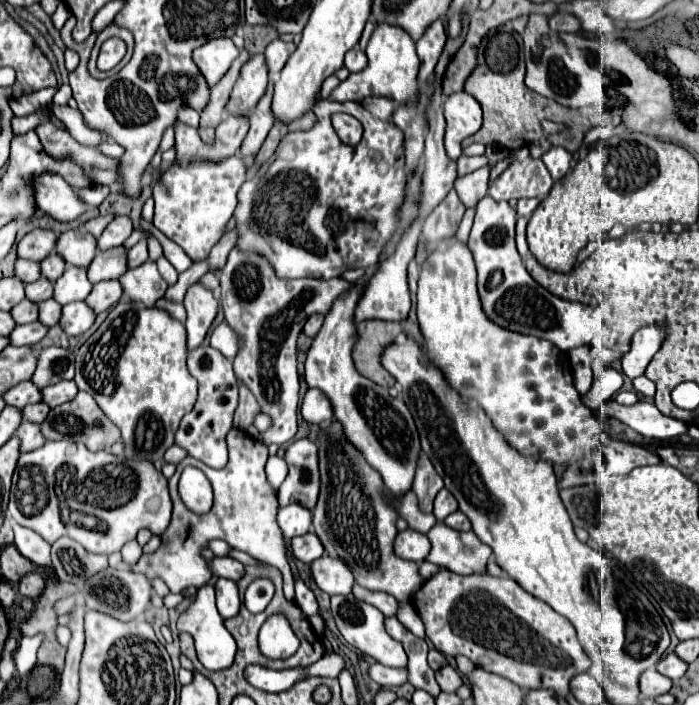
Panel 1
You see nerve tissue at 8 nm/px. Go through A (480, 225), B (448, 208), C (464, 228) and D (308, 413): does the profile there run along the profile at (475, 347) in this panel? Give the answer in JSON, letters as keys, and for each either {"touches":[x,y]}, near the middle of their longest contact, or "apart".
{"A":{"touches":[493,321]},"B":{"touches":[441,240]},"C":{"touches":[460,240]},"D":"apart"}

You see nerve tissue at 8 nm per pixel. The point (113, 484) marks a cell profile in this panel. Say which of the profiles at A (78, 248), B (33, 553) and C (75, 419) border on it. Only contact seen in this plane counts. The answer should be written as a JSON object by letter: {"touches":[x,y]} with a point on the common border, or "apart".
{"A":"apart","B":{"touches":[33,531]},"C":{"touches":[80,442]}}

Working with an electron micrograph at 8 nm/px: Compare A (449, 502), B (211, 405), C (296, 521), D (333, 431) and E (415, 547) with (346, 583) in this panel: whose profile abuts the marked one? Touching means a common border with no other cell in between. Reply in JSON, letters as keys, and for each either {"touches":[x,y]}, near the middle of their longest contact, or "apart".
{"A":"apart","B":"apart","C":"apart","D":{"touches":[345,565]},"E":"apart"}

